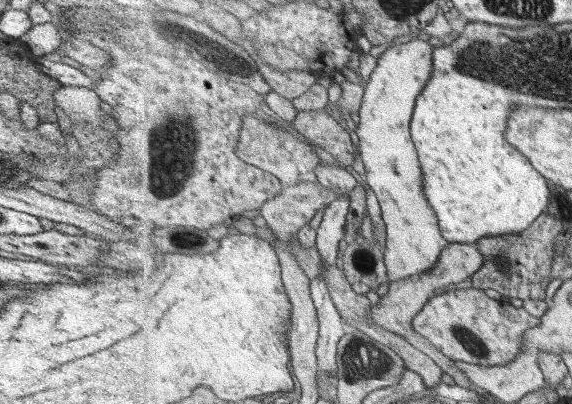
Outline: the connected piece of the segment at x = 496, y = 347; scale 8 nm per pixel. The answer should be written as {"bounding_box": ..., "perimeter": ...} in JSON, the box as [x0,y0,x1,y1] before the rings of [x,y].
{"bounding_box":[413,287,541,366],"perimeter":[[[477,287],[471,289],[451,288],[435,292],[434,297],[430,299],[425,308],[413,319],[413,327],[416,332],[425,336],[430,343],[438,350],[443,351],[450,359],[484,366],[506,365],[518,358],[519,353],[524,349],[527,332],[541,324],[541,318],[530,315],[524,307],[518,309],[518,307],[512,307],[508,302],[496,301]]]}

